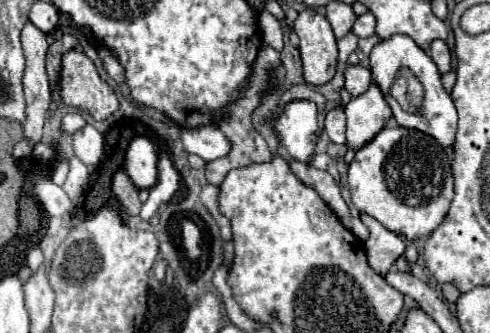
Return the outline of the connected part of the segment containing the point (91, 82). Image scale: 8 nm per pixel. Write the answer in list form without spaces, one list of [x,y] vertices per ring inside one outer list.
[[[70,50],[62,56],[62,72],[60,72],[60,96],[64,104],[88,110],[96,120],[108,118],[112,112],[118,110],[118,98],[112,90],[112,86],[100,78],[94,62],[78,50]]]

